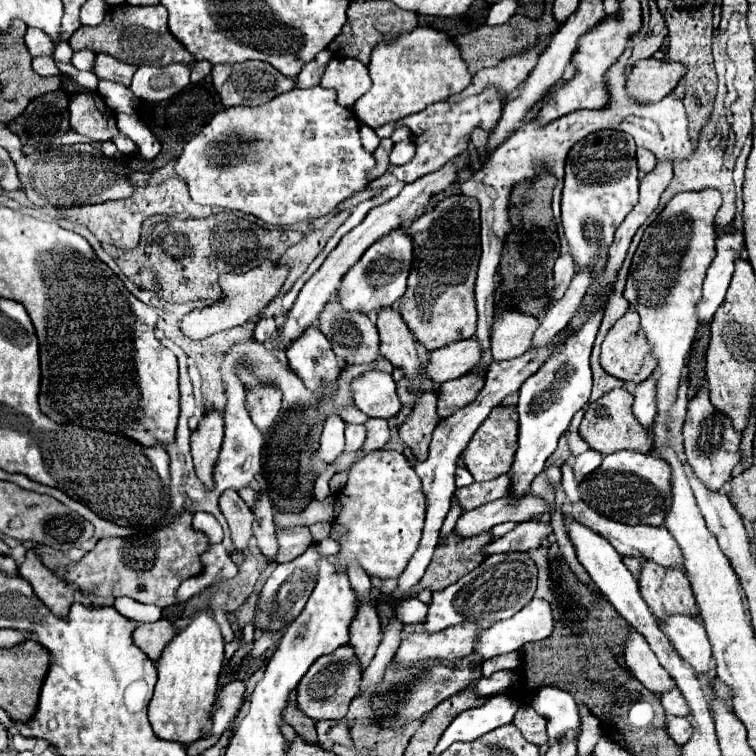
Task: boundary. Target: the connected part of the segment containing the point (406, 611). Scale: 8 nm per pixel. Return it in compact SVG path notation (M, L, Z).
M417 598L403 600L403 604L399 604L399 616L403 616L403 624L421 624L425 620L425 614L427 604Z

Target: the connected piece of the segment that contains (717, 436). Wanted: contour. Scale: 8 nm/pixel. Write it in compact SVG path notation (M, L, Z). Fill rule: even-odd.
M703 386L689 402L687 418L685 418L685 424L683 424L683 438L685 438L687 460L693 468L693 472L697 474L697 478L701 482L705 482L707 488L719 490L731 478L731 470L741 460L741 456L739 456L741 432L733 430L733 424L731 424L729 416L723 416L723 412L713 408L713 404L709 400L707 386ZM721 428L723 428L723 434L721 434Z

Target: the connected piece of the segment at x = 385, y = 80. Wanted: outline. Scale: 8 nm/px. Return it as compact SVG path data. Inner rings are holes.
M417 26L401 38L395 38L389 43L381 42L372 51L367 68L373 86L357 100L353 112L369 128L379 128L415 114L427 104L463 92L471 82L471 74L455 40L431 26Z

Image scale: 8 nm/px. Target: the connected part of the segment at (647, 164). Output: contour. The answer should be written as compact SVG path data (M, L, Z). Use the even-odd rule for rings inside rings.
M637 148L637 164L639 164L639 172L641 174L649 174L655 168L657 158L655 158L653 152L643 150L643 148Z

